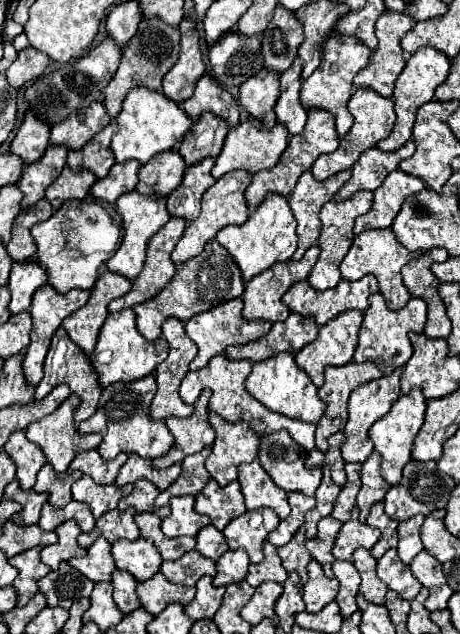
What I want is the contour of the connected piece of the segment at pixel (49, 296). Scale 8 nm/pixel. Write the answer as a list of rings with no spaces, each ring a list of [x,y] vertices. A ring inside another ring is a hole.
[[[48,283],[42,285],[34,297],[32,297],[32,309],[30,309],[30,315],[32,315],[32,331],[30,331],[30,345],[26,349],[26,357],[24,357],[24,375],[26,375],[26,381],[32,383],[32,385],[38,385],[38,381],[42,379],[42,363],[44,363],[44,357],[48,353],[48,347],[50,347],[50,339],[52,339],[52,333],[62,325],[62,321],[72,315],[76,309],[84,307],[86,301],[90,297],[90,291],[82,291],[82,289],[74,289],[74,291],[68,291],[68,293],[58,293],[54,291],[54,287],[50,287]]]

